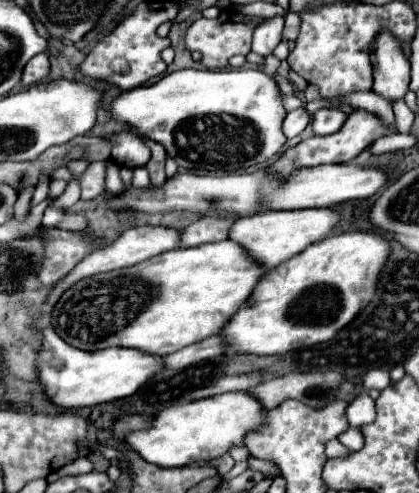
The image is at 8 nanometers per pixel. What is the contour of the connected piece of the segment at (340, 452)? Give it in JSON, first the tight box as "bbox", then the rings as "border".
{"bbox":[325,439,349,458],"border":[[[337,439],[330,440],[326,443],[325,453],[330,458],[344,458],[349,455],[349,450]]]}

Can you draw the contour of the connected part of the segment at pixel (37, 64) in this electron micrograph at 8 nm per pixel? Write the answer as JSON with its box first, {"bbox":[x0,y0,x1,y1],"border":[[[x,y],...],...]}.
{"bbox":[23,52,49,86],"border":[[[45,52],[37,54],[35,58],[31,58],[31,62],[27,62],[27,66],[23,68],[23,86],[31,86],[41,82],[45,76],[49,74],[49,56]]]}

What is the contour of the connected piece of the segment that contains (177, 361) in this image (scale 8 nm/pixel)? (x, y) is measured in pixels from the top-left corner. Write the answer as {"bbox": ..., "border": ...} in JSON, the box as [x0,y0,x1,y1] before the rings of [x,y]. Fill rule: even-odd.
{"bbox":[161,336,223,370],"border":[[[211,336],[203,342],[197,342],[193,346],[187,346],[175,354],[169,354],[165,356],[161,362],[163,362],[163,370],[183,370],[183,368],[189,368],[189,366],[195,366],[203,360],[211,360],[211,358],[217,358],[223,354],[223,344],[217,336]]]}

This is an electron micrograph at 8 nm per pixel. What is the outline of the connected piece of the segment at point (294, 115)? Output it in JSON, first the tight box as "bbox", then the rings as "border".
{"bbox":[283,108,311,138],"border":[[[297,108],[297,110],[289,112],[285,116],[285,120],[283,120],[283,134],[287,138],[299,136],[305,130],[305,126],[309,124],[309,120],[311,120],[311,116],[309,116],[309,112],[305,108]]]}

